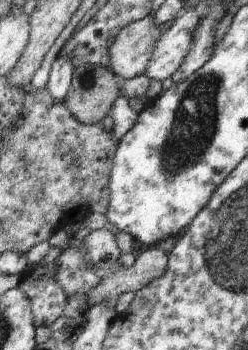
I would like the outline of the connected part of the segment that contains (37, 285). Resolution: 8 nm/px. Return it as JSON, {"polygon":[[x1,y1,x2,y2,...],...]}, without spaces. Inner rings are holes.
{"polygon":[[55,259,45,266,26,270,21,276,18,288,29,300,36,328,50,328,61,317,67,305,65,290,59,286,59,282,55,282,57,266,59,264]]}

